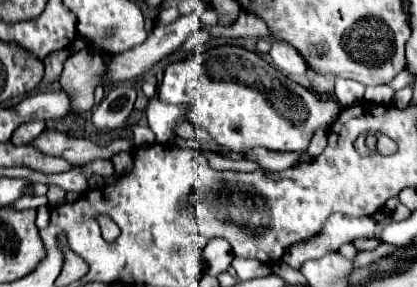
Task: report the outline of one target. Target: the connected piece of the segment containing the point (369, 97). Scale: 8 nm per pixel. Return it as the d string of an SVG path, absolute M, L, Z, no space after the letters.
M379 85L368 87L366 89L364 99L372 104L389 104L395 92L387 85Z

